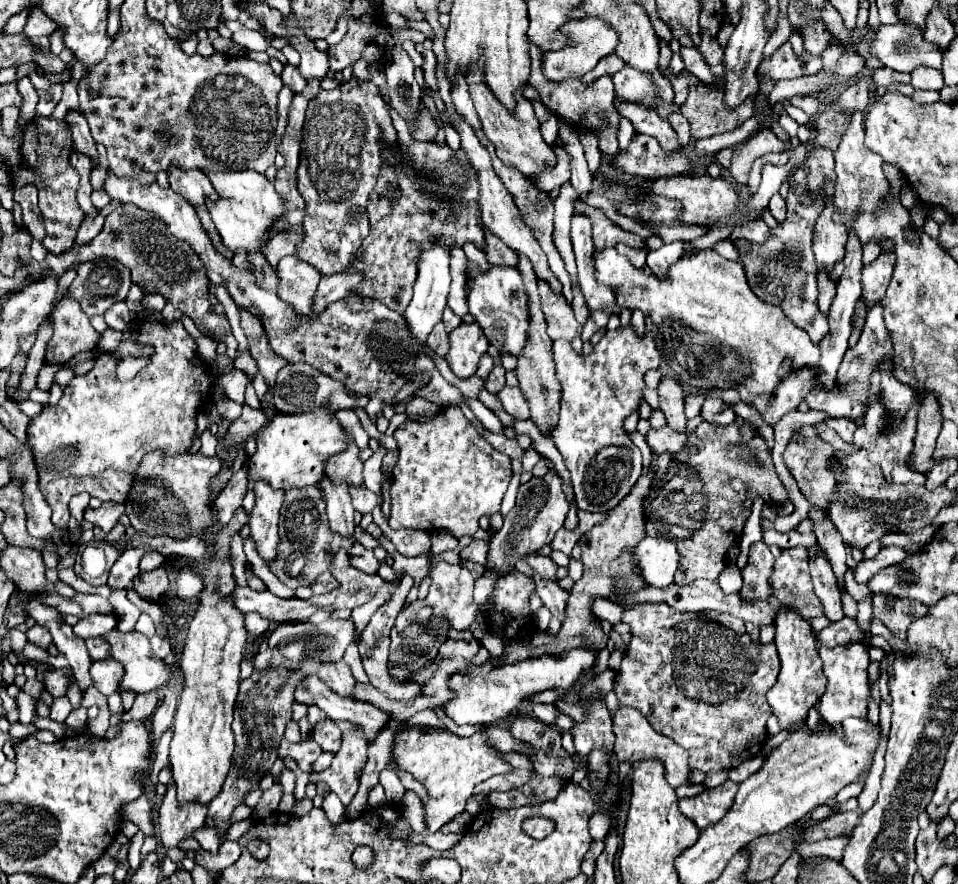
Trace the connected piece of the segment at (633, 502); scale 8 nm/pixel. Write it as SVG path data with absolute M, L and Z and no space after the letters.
M651 450L651 462L649 468L641 474L641 478L637 480L637 484L633 486L633 490L609 512L605 512L605 520L597 526L593 526L585 536L581 536L579 546L583 550L581 562L585 568L585 574L579 582L575 582L571 596L569 596L569 604L567 604L567 620L563 622L561 630L557 636L549 636L547 632L535 632L531 636L531 640L511 640L505 644L505 652L499 658L487 660L481 664L481 672L491 672L493 668L499 668L501 664L509 664L509 662L523 662L529 660L529 656L541 656L541 652L563 652L565 648L577 648L577 644L581 642L581 634L589 636L589 648L605 648L607 646L607 636L603 634L603 630L597 630L597 624L591 624L591 604L597 596L609 598L609 600L617 600L619 596L631 594L631 592L639 592L643 588L647 588L647 582L641 576L641 570L637 568L637 564L633 562L631 556L631 548L635 548L643 538L645 538L645 512L643 512L643 504L645 498L649 494L649 488L653 486L653 480L657 478L657 458L659 454Z

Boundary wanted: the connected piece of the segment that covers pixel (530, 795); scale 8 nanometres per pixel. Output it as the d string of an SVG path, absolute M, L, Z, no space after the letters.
M517 718L511 726L511 734L515 738L527 740L537 748L537 756L533 758L533 766L535 766L535 776L529 784L525 784L523 788L517 790L509 790L509 792L491 792L487 796L487 802L495 808L517 808L517 806L531 806L531 804L543 804L547 800L557 798L559 790L569 784L573 772L575 772L575 764L569 752L563 750L561 746L561 732L557 728L549 728L549 724L541 724L541 720L535 718Z

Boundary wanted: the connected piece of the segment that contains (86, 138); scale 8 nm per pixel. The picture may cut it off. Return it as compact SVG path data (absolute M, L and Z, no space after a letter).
M73 110L65 116L65 120L69 120L73 124L73 128L71 128L71 134L73 134L71 136L73 138L73 150L87 154L91 160L95 160L95 166L99 166L99 152L95 148L93 136L89 132L87 120L79 112L73 112Z

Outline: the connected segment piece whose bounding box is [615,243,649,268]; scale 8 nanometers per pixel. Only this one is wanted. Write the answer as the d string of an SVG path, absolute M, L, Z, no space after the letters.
M619 243L615 246L615 248L619 254L627 256L633 266L642 268L646 265L646 257L649 252L649 248L647 246L637 250L635 248L631 248L622 243Z

